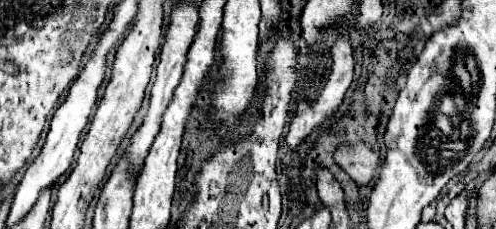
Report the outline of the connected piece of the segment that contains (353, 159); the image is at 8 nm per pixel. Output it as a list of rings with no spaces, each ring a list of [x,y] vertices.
[[[354,143],[336,149],[336,163],[358,185],[368,185],[376,177],[376,169],[380,167],[382,159],[366,143]]]

